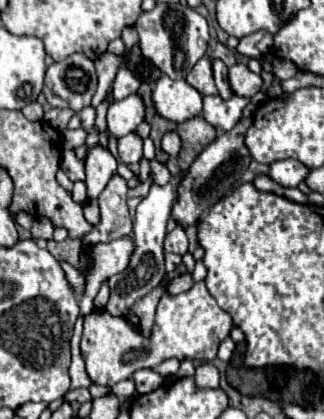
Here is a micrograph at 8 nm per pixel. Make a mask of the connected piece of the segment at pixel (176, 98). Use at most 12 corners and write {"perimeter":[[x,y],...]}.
{"perimeter":[[161,75],[155,113],[183,123],[201,115],[201,93],[185,79]]}

